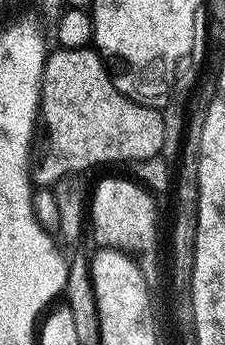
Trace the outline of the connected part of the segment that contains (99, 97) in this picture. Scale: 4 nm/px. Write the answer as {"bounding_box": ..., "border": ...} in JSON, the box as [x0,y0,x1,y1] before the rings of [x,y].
{"bounding_box":[33,47,165,186],"border":[[[56,47],[48,55],[43,71],[41,88],[41,128],[47,131],[43,140],[43,157],[38,157],[33,168],[33,180],[39,186],[53,186],[66,176],[86,173],[86,168],[98,164],[115,164],[118,160],[154,160],[160,155],[165,141],[165,122],[162,111],[150,104],[138,104],[131,100],[111,81],[111,73],[94,47],[60,48]]]}

